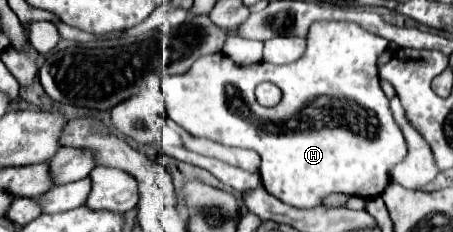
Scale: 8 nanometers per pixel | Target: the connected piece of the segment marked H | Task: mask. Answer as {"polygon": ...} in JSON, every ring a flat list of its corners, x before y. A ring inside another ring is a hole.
{"polygon":[[326,21,326,23,314,23,310,27,310,33,308,33,308,47,306,47,306,53,294,61,294,63,288,63,288,65,270,65,270,63,256,63,252,67,236,67,224,53,214,53,214,55,206,55,206,57,200,57,186,73,182,75,170,75,170,73,160,73,160,79,162,79,162,93,164,93,164,99,166,99,166,109,168,109,168,117,172,121,176,121,180,127,184,127,190,135,194,137,206,137,206,139,212,139,216,143,222,143,222,145,230,145,230,147,244,147,244,149,252,149,260,155,262,159,262,165,260,165,260,177,262,177,262,183,266,187,268,193,272,193,276,199,280,199,282,203,286,205,292,205,292,207,316,207,320,205,322,197,330,195,330,193,346,193,346,195,356,195,356,197,376,197,376,195,382,195,382,191,388,187,390,183,390,175,388,175,388,169,402,161,402,157,406,155,406,141,402,137,402,131,398,129,396,121,392,119,392,113,390,113,390,105,388,105,388,99,384,95,384,91,380,89,380,83,378,83,378,57,382,51,388,49,388,41,378,37,378,35,372,35,372,33,366,33,362,27,358,25,352,25,352,23,336,23,336,21],[262,81,270,81,274,85,278,85,282,89,282,101,276,105,276,107,262,107,258,105,256,97,254,97,254,89,258,83]]}

